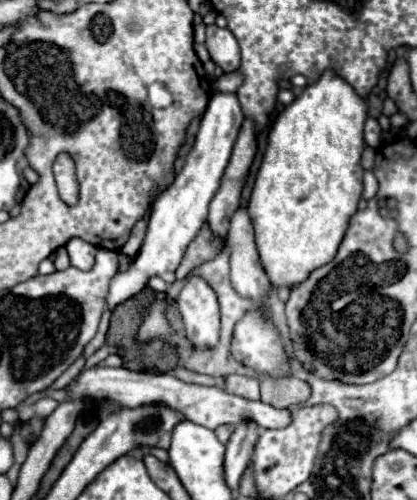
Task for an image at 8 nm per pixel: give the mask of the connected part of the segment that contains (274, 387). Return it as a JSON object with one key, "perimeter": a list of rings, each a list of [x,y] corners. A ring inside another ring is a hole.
{"perimeter":[[[265,377],[261,381],[261,401],[269,403],[277,409],[289,409],[291,405],[301,405],[311,397],[309,383],[295,377],[271,379]]]}

